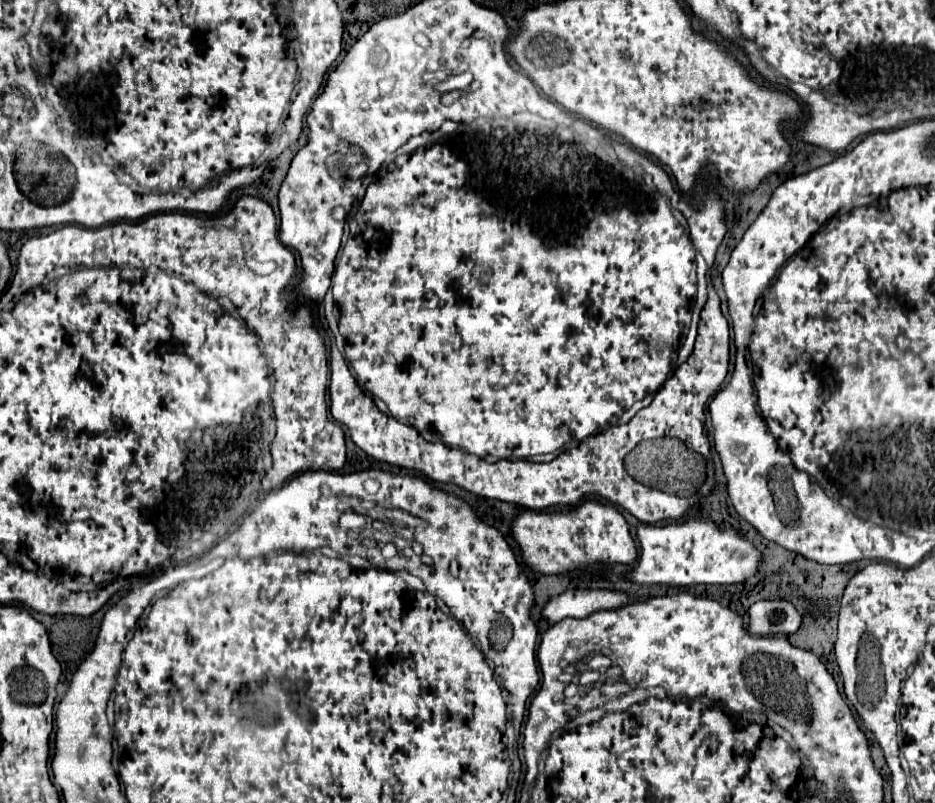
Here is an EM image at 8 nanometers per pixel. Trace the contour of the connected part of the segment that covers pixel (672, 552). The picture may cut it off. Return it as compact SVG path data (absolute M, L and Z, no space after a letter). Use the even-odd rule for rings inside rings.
M702 518L668 526L638 526L638 540L640 558L628 574L628 578L638 584L738 584L756 574L760 566L760 552L750 542L732 530L720 532L716 524Z

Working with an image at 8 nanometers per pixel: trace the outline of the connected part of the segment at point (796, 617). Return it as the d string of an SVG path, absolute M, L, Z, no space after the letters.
M762 600L750 606L750 634L792 634L800 628L800 624L800 612L786 600Z

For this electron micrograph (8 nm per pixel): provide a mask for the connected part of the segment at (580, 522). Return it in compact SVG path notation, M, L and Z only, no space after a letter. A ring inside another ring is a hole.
M586 500L584 504L572 508L570 512L534 512L520 510L512 520L512 538L516 540L524 564L540 574L562 574L586 568L590 564L632 564L636 562L636 542L630 534L630 526L620 510L612 504L600 504L596 500Z

